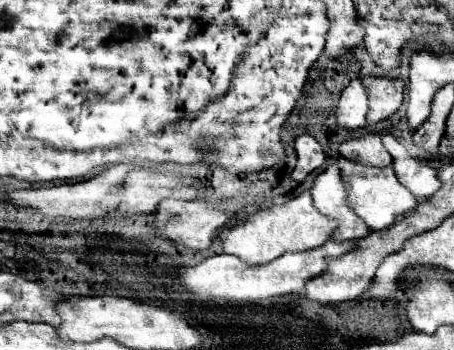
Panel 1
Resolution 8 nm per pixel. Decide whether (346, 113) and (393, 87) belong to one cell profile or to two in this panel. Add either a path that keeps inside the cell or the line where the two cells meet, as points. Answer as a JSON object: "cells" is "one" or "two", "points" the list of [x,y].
{"cells":"two","points":[[361,78],[366,93],[368,94],[369,109],[366,115],[366,121],[368,125]]}

